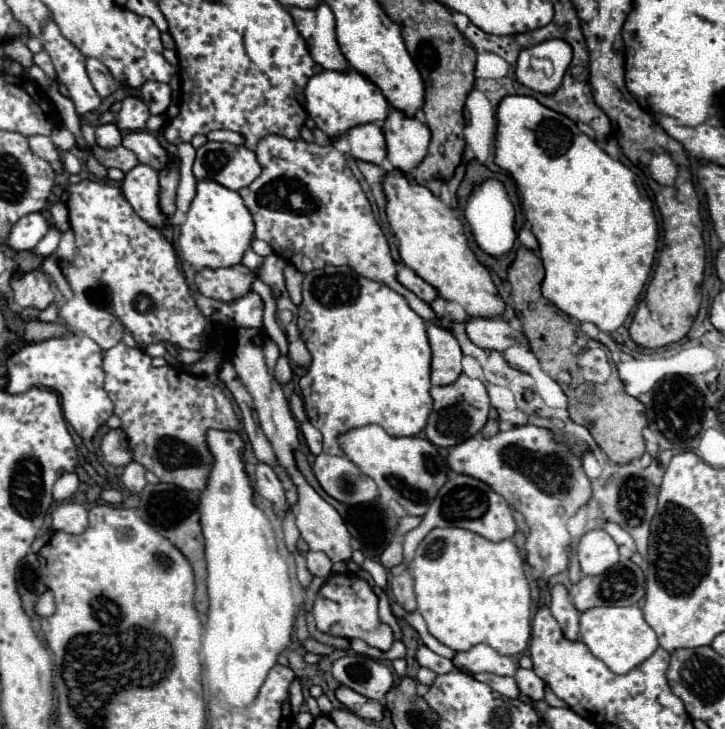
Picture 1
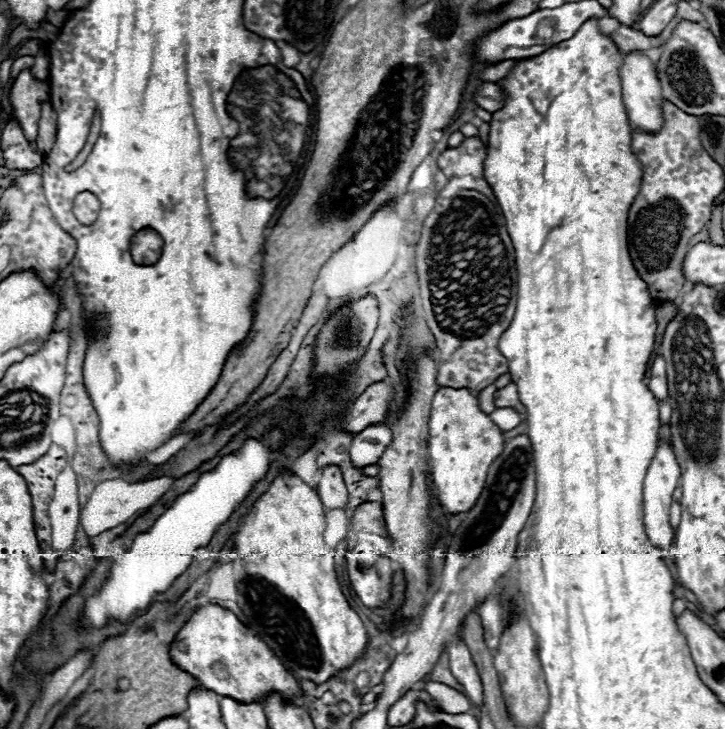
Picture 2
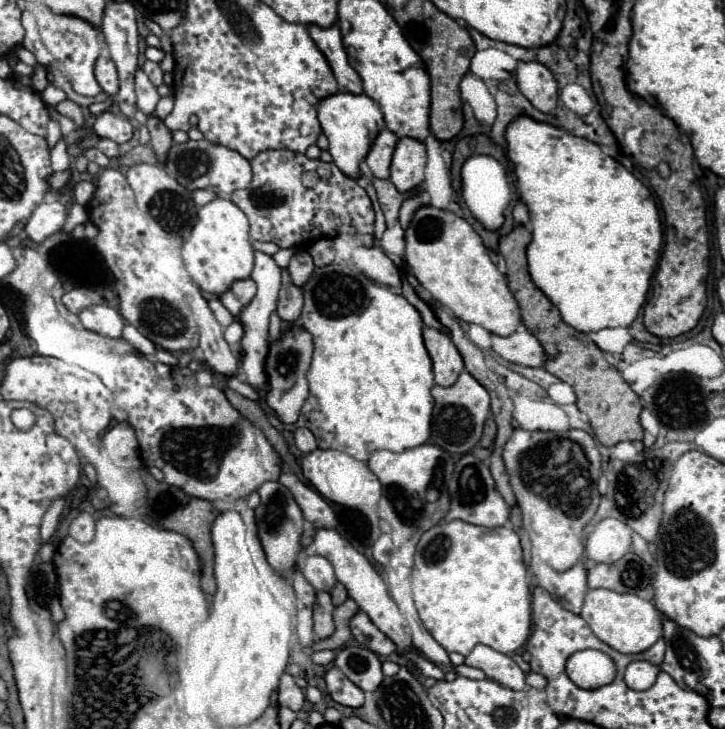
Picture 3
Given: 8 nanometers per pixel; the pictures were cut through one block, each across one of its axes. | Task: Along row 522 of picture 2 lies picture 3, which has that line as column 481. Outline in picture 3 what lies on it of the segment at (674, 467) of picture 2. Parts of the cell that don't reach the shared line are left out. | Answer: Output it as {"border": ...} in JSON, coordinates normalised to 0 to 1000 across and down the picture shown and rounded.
{"border":[[[659,883],[646,900],[643,900],[643,914],[662,916],[673,930],[706,944],[706,947],[723,947],[723,922],[714,916],[714,911],[692,894],[684,894],[668,883]]]}

